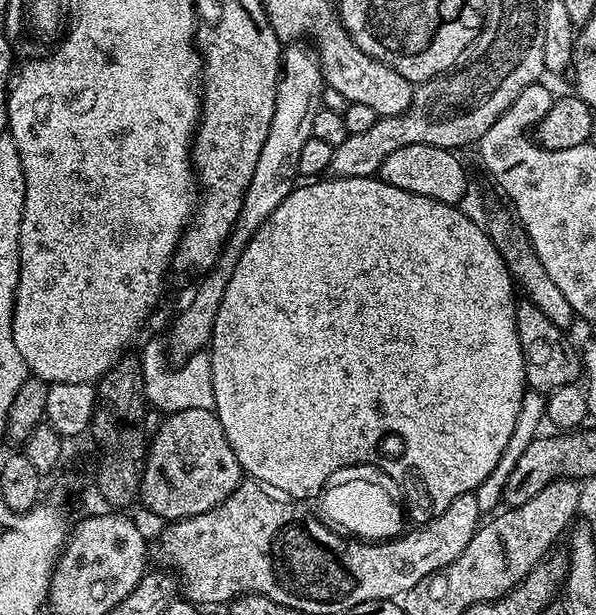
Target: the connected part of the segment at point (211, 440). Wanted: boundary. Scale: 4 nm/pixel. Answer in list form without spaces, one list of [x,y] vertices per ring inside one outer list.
[[[183,409],[162,419],[161,428],[148,440],[140,505],[164,521],[176,521],[207,513],[227,501],[243,482],[243,472],[216,410]]]

